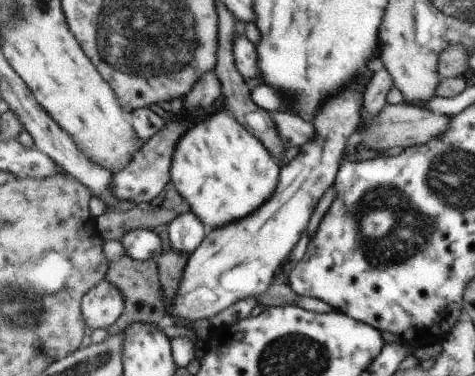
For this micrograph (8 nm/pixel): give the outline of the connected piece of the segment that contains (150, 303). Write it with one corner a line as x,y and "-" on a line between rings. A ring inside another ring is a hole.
129,255
119,257
119,259
110,262
106,279
107,281
111,281
113,285
117,285
124,292
126,301
124,314
111,327
107,327
106,333
108,335
124,333
126,329
129,329
129,326
135,325
135,323
156,324
166,314
164,293
159,281
159,269
156,267
156,261
154,259
139,261

